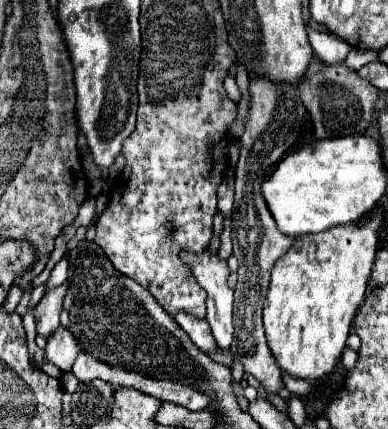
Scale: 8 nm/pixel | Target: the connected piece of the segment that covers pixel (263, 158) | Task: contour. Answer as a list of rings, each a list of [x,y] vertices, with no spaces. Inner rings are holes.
[[[269,77],[249,79],[249,113],[245,133],[241,135],[233,203],[233,255],[239,259],[239,281],[235,287],[235,343],[231,345],[231,353],[235,359],[243,361],[245,373],[255,375],[269,393],[277,393],[283,387],[283,381],[275,357],[265,341],[261,309],[267,297],[271,269],[275,261],[291,249],[295,239],[283,235],[275,227],[267,205],[263,205],[261,183],[297,141],[303,117],[305,107],[301,101],[295,101],[295,87],[289,83],[273,83]]]

